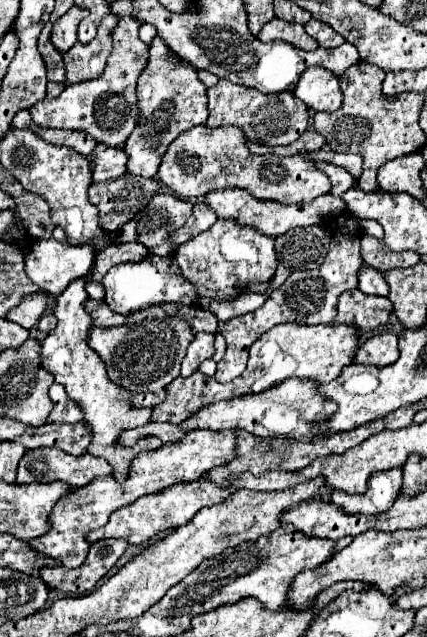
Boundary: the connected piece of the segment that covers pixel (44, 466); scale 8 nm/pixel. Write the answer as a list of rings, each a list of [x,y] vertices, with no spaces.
[[[36,448],[36,450],[28,450],[20,464],[18,464],[18,484],[32,484],[32,482],[42,482],[42,484],[50,484],[50,482],[66,482],[72,486],[86,486],[90,484],[94,478],[98,476],[108,476],[112,474],[112,468],[106,460],[96,458],[92,454],[82,454],[82,456],[72,456],[62,452],[60,448]]]

